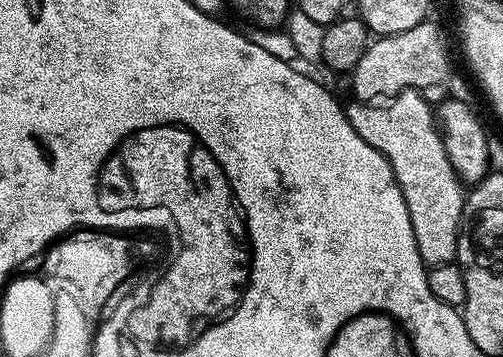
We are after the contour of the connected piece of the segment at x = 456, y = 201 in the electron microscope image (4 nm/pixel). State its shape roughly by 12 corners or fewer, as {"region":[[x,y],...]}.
{"region":[[419,89],[352,100],[425,267],[456,262],[466,186]]}

